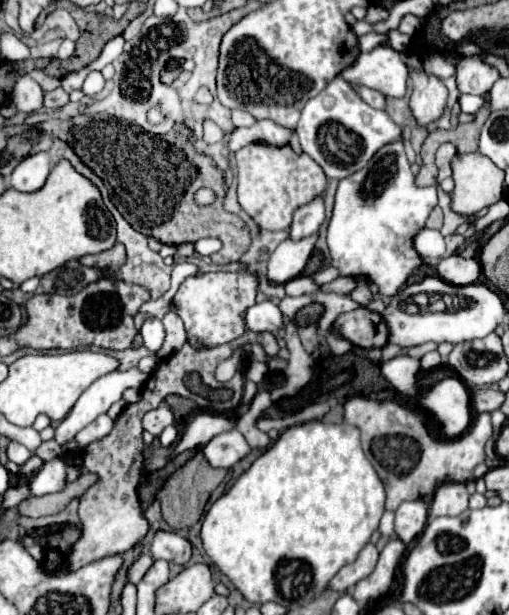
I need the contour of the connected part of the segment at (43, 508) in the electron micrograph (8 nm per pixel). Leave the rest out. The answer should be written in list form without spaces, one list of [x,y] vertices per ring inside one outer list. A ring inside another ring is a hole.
[[[85,472],[81,478],[77,478],[77,482],[67,484],[67,488],[63,488],[61,492],[55,494],[47,494],[41,498],[27,498],[23,500],[17,510],[21,516],[31,516],[31,518],[39,518],[39,516],[47,516],[47,514],[57,514],[61,512],[73,498],[79,498],[89,486],[93,486],[99,480],[97,474]]]

